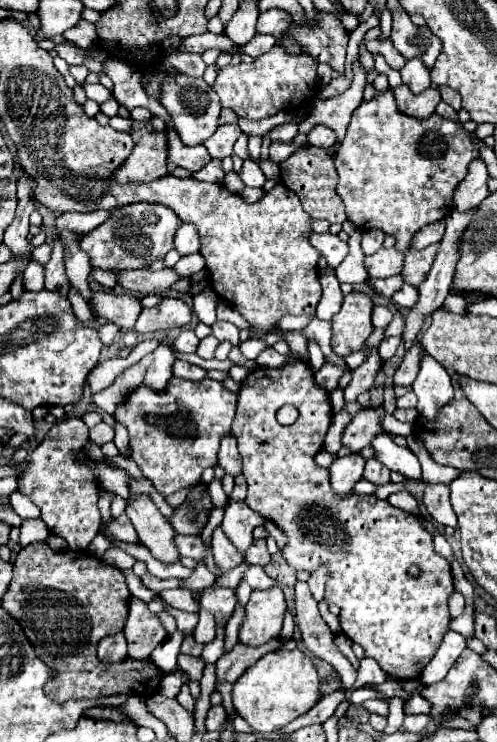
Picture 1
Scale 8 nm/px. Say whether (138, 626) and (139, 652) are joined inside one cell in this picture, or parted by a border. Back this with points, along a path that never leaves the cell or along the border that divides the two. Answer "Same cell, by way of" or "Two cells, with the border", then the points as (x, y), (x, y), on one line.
Same cell, by way of (139, 646)

